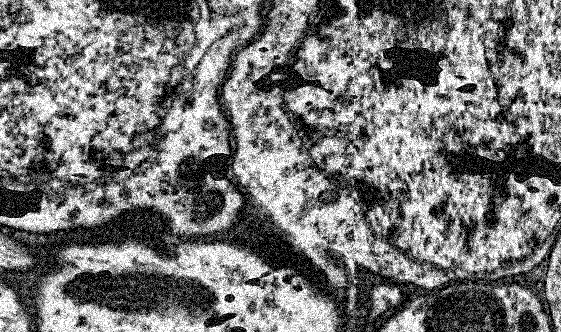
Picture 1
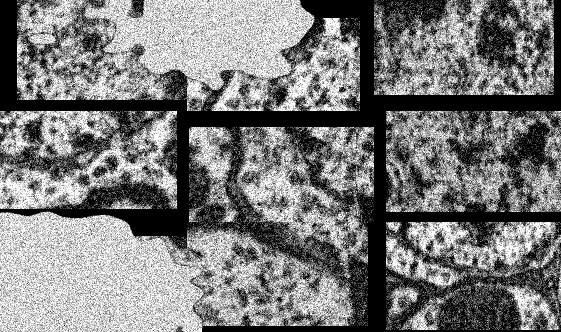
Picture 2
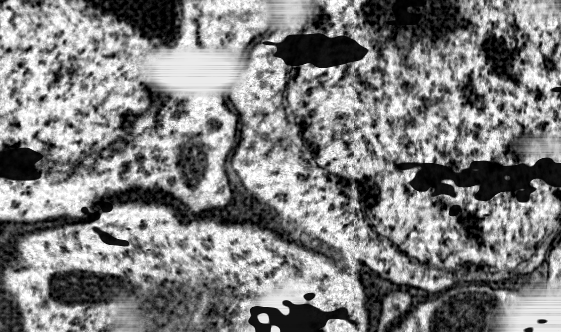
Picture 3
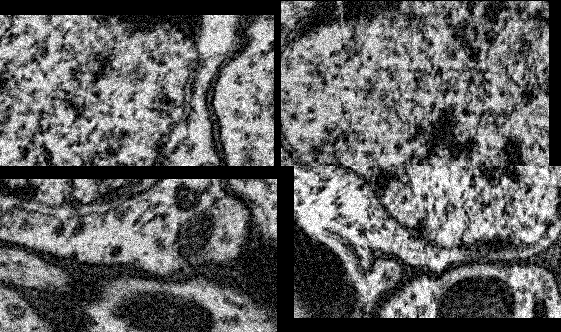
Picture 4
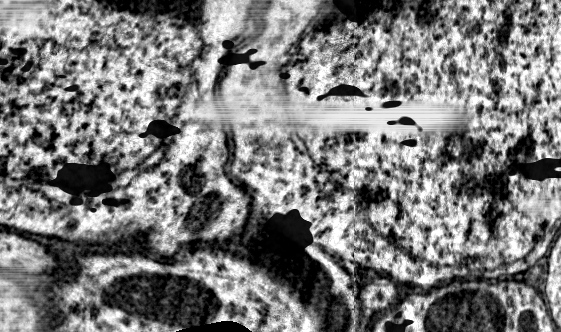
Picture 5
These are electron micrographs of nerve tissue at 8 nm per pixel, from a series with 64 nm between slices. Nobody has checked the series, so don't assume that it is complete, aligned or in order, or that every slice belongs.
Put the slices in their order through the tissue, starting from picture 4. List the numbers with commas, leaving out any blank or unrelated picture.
4, 5, 1, 2, 3

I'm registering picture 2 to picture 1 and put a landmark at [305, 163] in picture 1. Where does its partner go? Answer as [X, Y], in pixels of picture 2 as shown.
[307, 179]

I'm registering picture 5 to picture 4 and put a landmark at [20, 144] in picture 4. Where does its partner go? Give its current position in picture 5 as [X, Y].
[27, 130]

